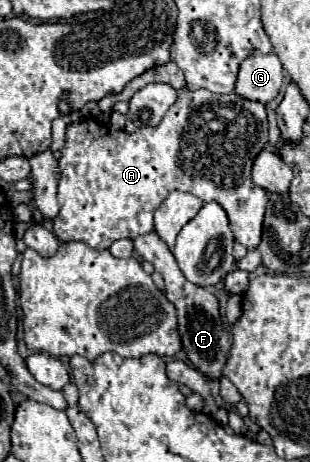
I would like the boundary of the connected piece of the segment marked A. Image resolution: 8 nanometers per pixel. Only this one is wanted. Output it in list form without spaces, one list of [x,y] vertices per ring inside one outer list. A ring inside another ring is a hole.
[[[207,89],[179,91],[177,101],[169,107],[163,121],[155,127],[141,127],[135,133],[111,131],[109,125],[101,125],[95,119],[83,119],[77,125],[67,127],[65,147],[61,149],[61,179],[59,179],[59,215],[53,219],[53,233],[59,241],[85,241],[93,249],[109,249],[117,239],[135,239],[153,231],[153,213],[163,203],[169,191],[185,191],[197,195],[205,203],[219,203],[231,223],[235,241],[253,249],[261,241],[263,215],[267,207],[267,191],[253,185],[251,169],[257,153],[265,149],[269,141],[265,105],[249,101],[237,93],[209,93]]]

